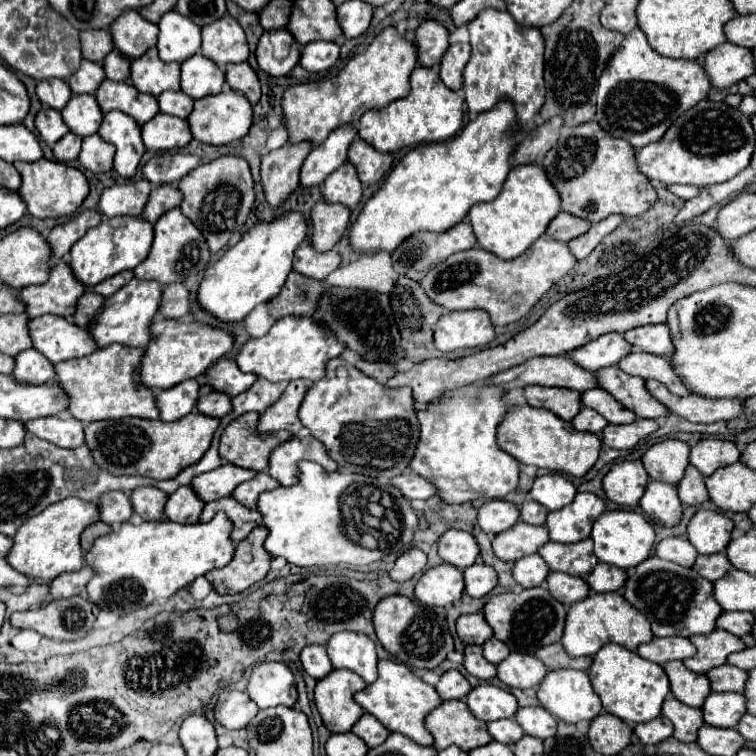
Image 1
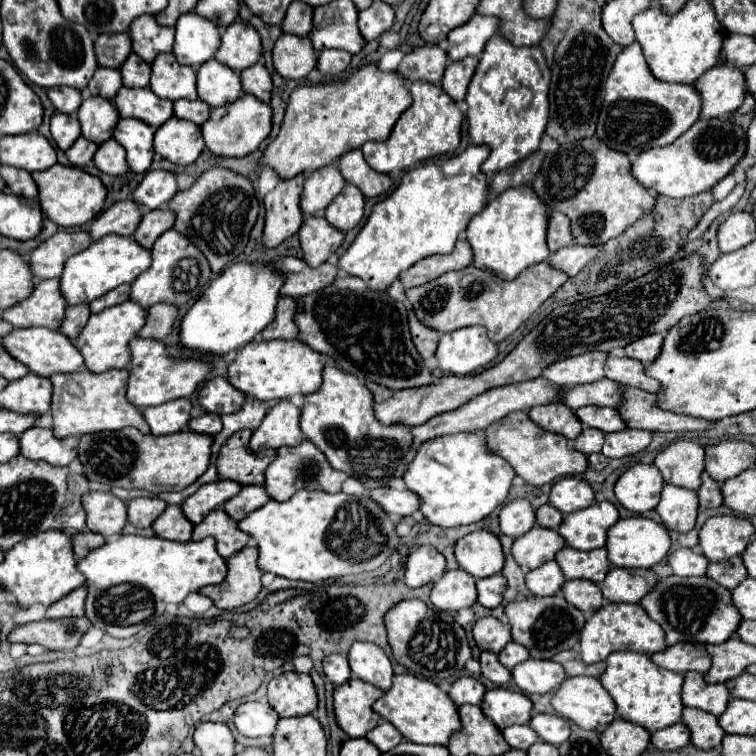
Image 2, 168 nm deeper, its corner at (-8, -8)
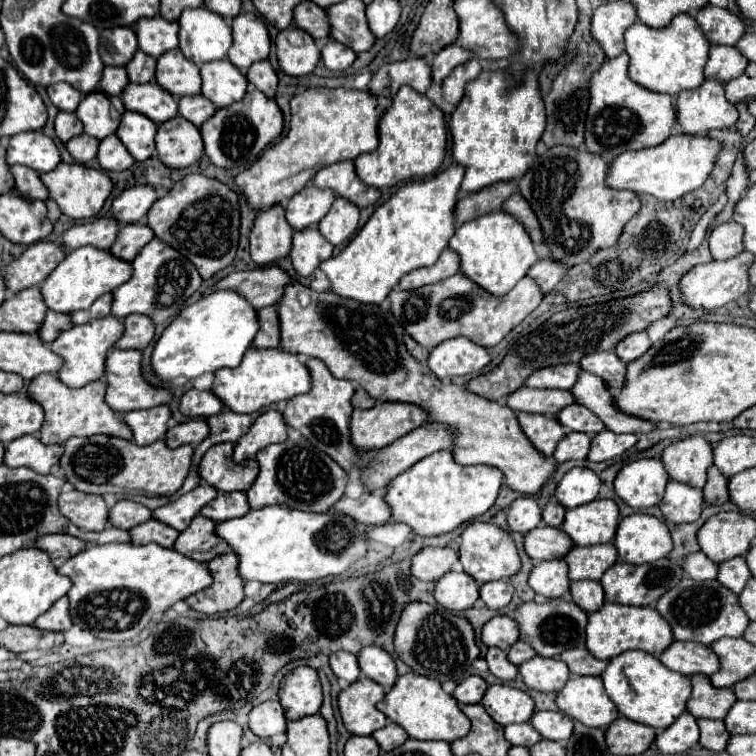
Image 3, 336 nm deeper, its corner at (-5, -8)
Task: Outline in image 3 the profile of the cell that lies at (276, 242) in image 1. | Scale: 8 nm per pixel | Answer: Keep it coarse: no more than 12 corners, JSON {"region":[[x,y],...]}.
{"region":[[219,289],[187,305],[159,337],[163,381],[237,367],[257,309]]}

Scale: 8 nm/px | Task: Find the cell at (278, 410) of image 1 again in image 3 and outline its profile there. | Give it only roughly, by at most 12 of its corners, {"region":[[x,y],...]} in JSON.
{"region":[[269,409],[237,441],[233,459],[287,439],[283,413]]}

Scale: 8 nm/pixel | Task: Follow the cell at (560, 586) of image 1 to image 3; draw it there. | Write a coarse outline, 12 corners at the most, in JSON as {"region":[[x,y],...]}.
{"region":[[571,581],[571,599],[593,613],[605,603],[595,581]]}

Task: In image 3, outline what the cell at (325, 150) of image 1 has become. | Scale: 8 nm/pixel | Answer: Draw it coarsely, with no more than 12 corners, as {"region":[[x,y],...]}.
{"region":[[305,185],[287,203],[295,231],[317,227],[335,193]]}

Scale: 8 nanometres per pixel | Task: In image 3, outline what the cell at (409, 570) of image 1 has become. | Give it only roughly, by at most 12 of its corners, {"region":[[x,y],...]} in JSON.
{"region":[[425,547],[411,559],[411,573],[437,581],[459,559],[449,547]]}

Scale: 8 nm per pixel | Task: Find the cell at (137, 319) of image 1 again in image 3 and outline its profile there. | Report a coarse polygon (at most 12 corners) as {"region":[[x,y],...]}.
{"region":[[107,315],[61,333],[51,349],[69,387],[105,377],[105,359],[125,331]]}

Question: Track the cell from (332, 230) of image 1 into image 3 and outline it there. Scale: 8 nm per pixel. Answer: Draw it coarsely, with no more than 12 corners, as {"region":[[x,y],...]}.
{"region":[[317,227],[293,235],[291,261],[309,277],[333,255]]}

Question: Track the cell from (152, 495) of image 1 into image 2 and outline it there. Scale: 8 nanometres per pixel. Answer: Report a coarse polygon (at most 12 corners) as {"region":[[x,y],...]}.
{"region":[[140,497],[126,503],[134,527],[150,527],[166,509],[158,497]]}

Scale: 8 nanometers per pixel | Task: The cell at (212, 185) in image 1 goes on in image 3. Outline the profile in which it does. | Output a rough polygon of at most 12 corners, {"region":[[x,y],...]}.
{"region":[[191,173],[147,213],[211,279],[239,245],[239,193]]}

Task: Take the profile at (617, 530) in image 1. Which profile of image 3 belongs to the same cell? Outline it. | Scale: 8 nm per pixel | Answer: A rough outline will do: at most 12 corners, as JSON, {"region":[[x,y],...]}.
{"region":[[623,517],[613,545],[631,565],[663,559],[673,549],[665,521]]}

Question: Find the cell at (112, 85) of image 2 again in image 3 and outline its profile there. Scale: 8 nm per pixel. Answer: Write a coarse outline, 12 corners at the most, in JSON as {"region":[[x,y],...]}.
{"region":[[105,67],[97,89],[119,95],[129,79],[123,67]]}

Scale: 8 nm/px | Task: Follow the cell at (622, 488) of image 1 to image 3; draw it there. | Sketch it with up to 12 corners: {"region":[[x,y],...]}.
{"region":[[639,459],[615,477],[633,509],[661,501],[669,475],[659,459]]}

